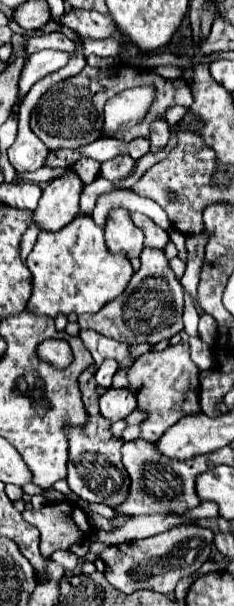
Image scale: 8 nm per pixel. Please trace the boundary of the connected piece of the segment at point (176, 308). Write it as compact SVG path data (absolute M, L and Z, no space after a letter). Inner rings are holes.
M144 247L140 255L142 267L134 273L132 281L124 289L124 293L104 305L96 315L80 315L80 329L92 329L104 337L134 345L134 343L150 343L156 345L164 339L174 337L184 329L182 313L184 313L184 289L176 279L174 271L168 267L168 259L164 251L156 251Z

